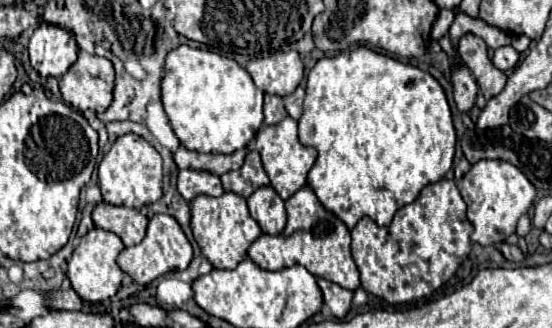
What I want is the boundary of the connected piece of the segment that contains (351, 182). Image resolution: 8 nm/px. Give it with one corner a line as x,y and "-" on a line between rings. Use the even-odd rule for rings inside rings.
366,46
334,58
322,58
310,70
304,114
298,120
298,140
318,150
306,184
314,190
318,202
350,230
362,216
370,216
378,226
388,226
398,208
414,202
424,186
446,176
452,168
456,148
452,114
442,86
428,72
368,50

